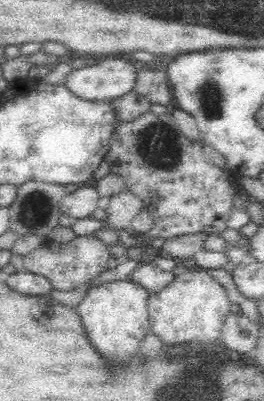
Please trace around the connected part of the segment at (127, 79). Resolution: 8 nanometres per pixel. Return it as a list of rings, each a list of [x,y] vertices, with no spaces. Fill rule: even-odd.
[[[125,54],[103,56],[93,65],[74,68],[65,85],[83,99],[114,101],[137,89],[140,69]]]

